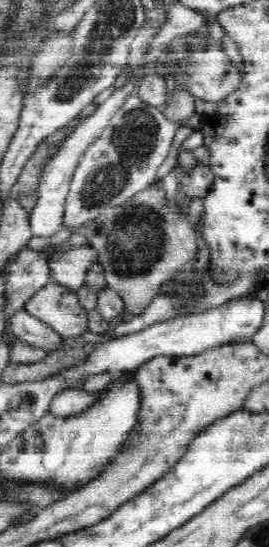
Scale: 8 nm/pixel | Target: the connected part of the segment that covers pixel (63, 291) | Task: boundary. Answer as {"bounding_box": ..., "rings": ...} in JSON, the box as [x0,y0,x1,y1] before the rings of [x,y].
{"bounding_box":[24,282,89,339],"rings":[[[57,282],[47,283],[24,306],[33,318],[53,328],[62,339],[81,337],[89,331],[89,311],[79,304],[76,291]]]}

